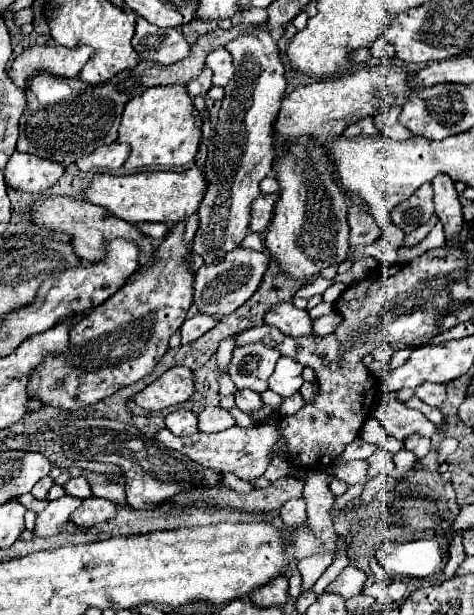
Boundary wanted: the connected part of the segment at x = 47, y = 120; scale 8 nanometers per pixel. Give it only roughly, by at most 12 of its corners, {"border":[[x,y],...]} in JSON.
{"border":[[252,25],[216,27],[164,67],[140,61],[100,85],[36,73],[16,151],[68,167],[116,141],[124,105],[196,79]]}

